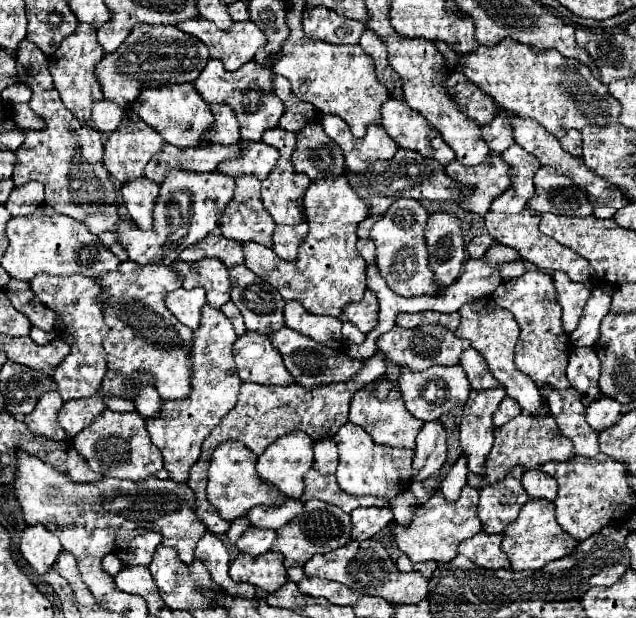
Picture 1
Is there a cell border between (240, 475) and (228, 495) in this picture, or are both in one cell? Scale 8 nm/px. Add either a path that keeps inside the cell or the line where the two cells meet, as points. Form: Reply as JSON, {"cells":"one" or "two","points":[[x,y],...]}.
{"cells":"one","points":[[236,486]]}

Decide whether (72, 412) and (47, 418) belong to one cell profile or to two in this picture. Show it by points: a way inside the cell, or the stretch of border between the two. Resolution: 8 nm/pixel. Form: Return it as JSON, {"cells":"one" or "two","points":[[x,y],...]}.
{"cells":"two","points":[[65,403],[60,408],[59,414],[57,415],[57,421],[59,422],[59,425],[63,428],[63,431],[65,431],[67,439]]}

